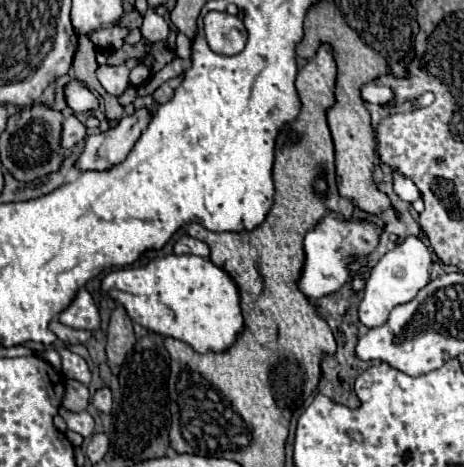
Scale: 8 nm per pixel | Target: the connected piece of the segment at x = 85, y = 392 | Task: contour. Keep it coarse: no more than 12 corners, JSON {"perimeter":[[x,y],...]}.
{"perimeter":[[67,381],[63,407],[77,413],[89,405],[89,389]]}

